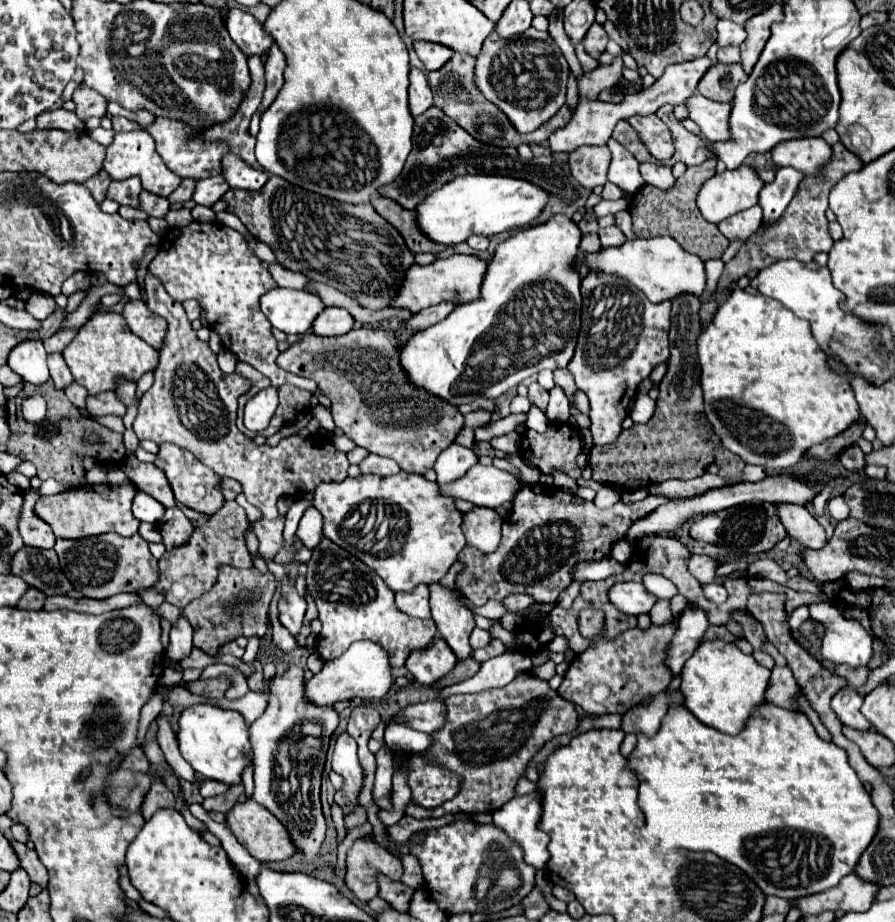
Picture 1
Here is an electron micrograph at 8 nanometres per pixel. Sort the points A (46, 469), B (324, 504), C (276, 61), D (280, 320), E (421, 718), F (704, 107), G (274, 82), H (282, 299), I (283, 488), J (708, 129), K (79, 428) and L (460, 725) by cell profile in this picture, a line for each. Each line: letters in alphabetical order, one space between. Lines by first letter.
A K
B
C G
D H
E
F J
I
L

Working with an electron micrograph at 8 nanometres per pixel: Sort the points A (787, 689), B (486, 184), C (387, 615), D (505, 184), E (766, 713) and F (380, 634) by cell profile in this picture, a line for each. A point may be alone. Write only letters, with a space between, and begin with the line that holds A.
A
B D
C F
E

